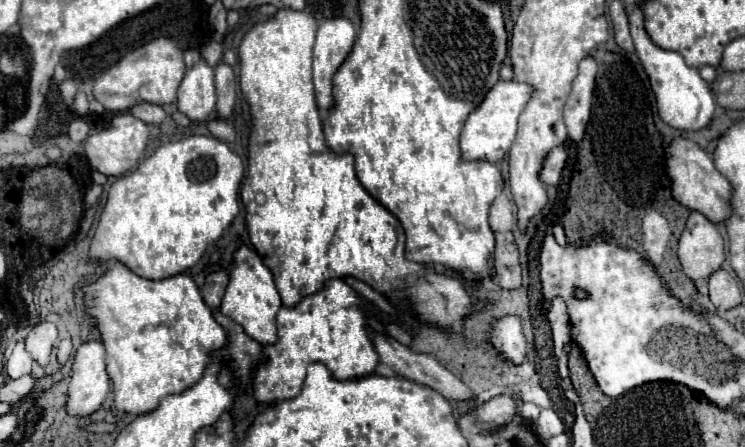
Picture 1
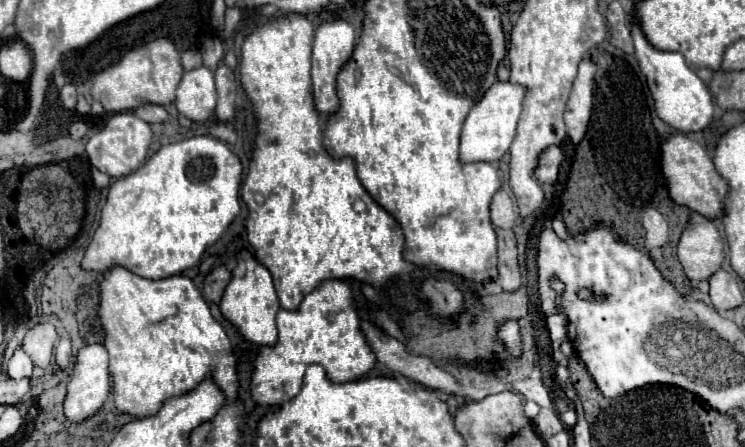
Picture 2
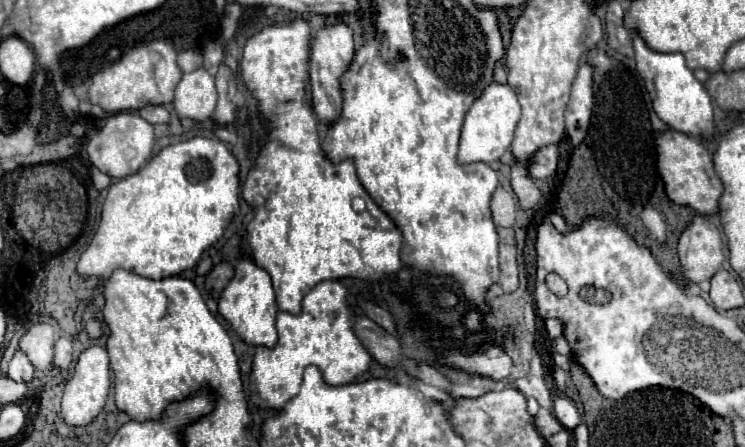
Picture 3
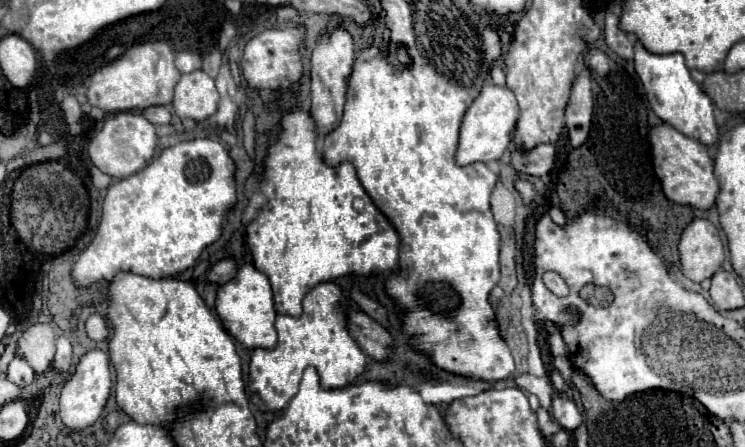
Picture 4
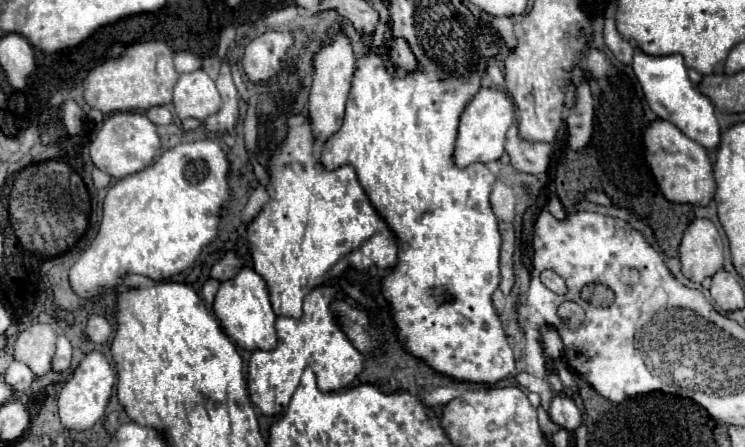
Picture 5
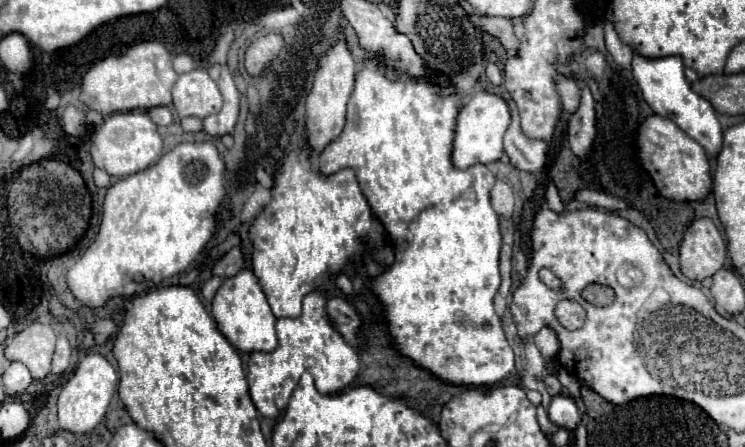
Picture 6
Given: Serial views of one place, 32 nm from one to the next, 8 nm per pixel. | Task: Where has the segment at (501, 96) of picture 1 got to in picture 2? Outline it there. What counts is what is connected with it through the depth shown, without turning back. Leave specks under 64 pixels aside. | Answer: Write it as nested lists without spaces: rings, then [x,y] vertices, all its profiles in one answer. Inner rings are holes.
[[[496,82],[484,96],[472,106],[466,116],[462,136],[460,136],[460,160],[464,162],[498,162],[510,148],[516,124],[522,112],[524,88],[520,84],[510,82]]]

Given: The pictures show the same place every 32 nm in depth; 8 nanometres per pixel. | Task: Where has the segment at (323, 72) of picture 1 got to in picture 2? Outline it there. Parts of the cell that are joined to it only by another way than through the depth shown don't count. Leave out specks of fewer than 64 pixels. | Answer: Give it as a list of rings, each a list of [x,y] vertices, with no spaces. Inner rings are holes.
[[[346,20],[320,24],[314,36],[314,46],[312,46],[312,96],[314,96],[314,106],[318,114],[332,116],[338,112],[340,98],[336,94],[336,76],[340,74],[344,64],[350,60],[352,50],[354,50],[354,30]]]

